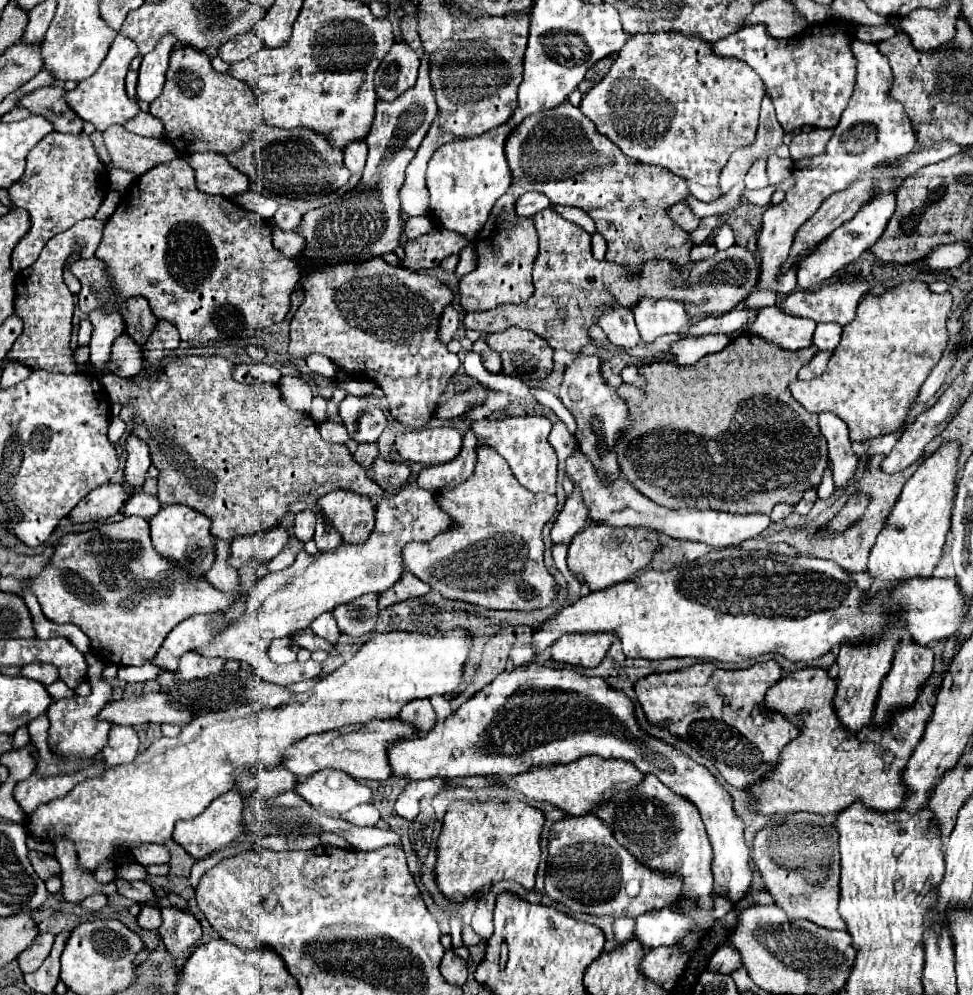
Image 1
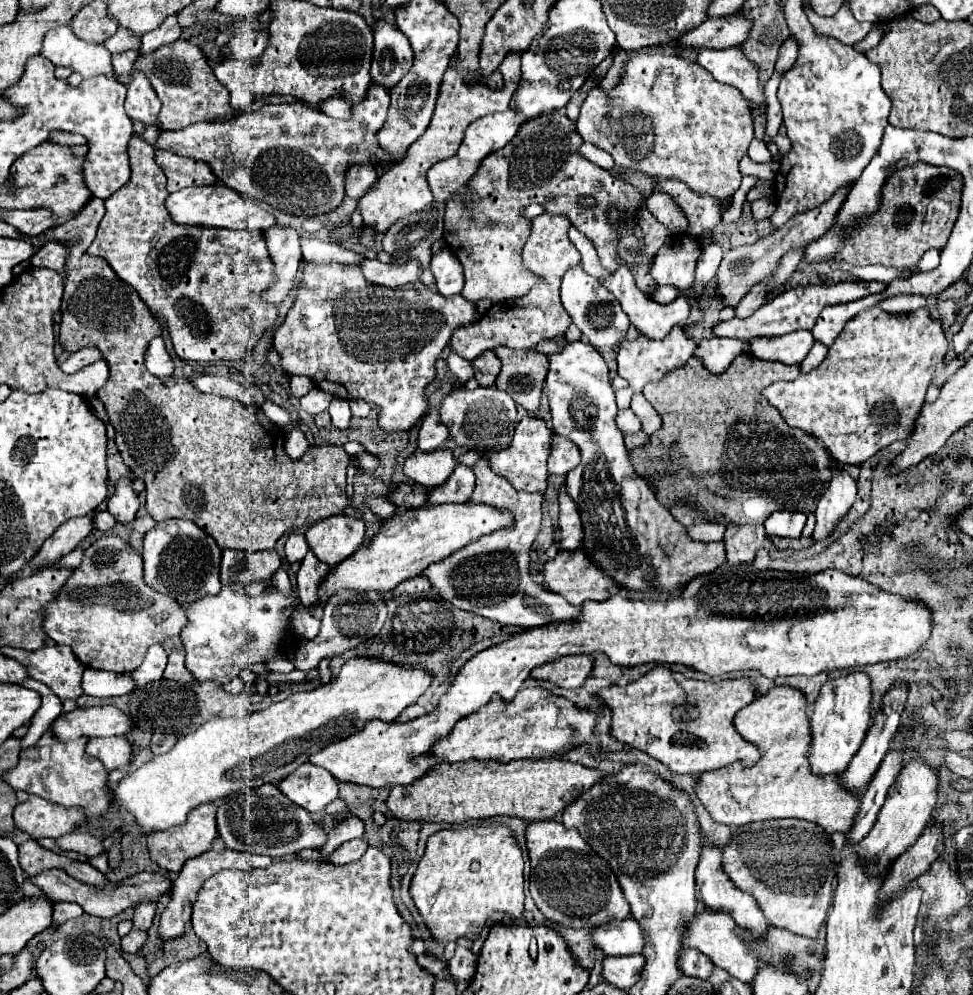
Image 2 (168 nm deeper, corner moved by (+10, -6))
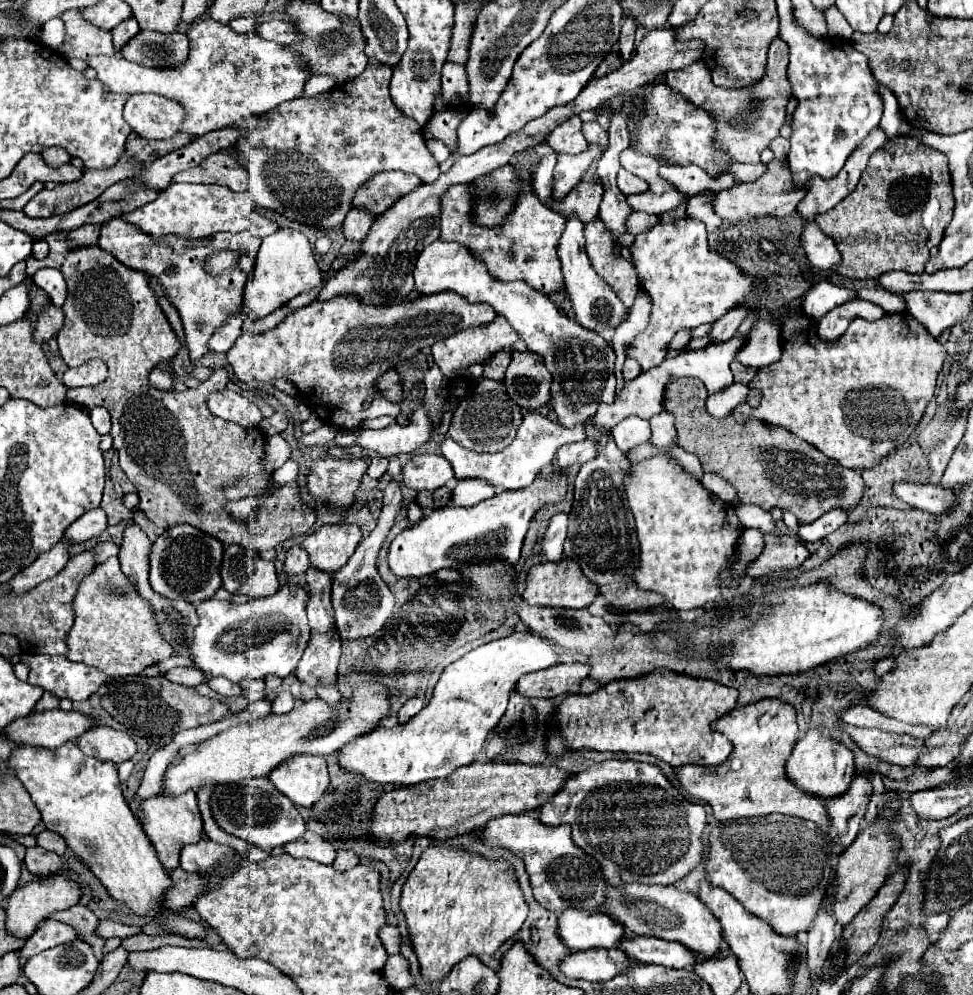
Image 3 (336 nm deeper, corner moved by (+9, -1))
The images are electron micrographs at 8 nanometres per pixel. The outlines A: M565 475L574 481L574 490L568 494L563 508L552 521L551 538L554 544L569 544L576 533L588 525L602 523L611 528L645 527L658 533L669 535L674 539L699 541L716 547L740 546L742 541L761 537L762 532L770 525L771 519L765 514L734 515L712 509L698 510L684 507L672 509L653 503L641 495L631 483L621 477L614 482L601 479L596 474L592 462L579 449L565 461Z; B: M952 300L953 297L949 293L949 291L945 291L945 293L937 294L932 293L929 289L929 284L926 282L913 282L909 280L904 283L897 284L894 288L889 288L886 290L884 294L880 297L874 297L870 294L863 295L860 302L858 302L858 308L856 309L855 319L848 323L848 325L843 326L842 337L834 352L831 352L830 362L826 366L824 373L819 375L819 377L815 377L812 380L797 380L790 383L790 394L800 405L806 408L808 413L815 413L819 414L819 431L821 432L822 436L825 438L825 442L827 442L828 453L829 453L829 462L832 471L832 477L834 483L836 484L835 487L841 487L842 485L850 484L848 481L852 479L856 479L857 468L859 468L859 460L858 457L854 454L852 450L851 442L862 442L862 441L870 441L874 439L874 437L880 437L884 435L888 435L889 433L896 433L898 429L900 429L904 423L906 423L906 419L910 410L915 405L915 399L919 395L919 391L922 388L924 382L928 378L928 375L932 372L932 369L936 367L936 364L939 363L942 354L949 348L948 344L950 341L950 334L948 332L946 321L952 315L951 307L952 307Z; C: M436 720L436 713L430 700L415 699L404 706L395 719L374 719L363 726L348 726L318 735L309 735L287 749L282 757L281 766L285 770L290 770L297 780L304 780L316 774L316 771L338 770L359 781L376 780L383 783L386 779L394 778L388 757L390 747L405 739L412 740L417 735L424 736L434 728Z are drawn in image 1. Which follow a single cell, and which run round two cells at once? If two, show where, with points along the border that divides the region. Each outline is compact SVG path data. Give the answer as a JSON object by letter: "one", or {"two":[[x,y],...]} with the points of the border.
{"A":{"two":[[575,488],[581,494],[591,523]]},"B":{"two":[[819,414],[825,411],[835,414],[847,427],[848,437],[851,441]]},"C":{"two":[[397,717],[409,722],[417,730],[418,734]]}}

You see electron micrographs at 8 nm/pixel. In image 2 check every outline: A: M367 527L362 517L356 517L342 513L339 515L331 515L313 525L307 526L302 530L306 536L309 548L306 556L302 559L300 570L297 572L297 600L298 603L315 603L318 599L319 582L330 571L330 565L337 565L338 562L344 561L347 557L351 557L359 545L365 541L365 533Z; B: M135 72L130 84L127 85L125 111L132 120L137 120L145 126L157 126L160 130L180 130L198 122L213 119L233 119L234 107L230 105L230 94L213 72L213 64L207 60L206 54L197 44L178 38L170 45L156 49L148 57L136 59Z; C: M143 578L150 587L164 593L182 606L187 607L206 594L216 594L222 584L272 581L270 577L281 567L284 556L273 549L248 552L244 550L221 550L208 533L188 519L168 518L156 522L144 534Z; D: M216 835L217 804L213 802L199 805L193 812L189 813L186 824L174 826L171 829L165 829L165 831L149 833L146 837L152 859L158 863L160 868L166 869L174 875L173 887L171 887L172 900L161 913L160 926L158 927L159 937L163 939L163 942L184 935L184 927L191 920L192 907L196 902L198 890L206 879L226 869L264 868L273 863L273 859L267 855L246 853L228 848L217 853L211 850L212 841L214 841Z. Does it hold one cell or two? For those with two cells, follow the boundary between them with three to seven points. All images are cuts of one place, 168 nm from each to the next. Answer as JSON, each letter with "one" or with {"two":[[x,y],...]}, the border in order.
{"A":{"two":[[308,548],[318,557],[329,565]]},"B":{"two":[[135,70],[140,69],[145,74],[160,101],[160,107],[156,115],[157,125]]},"C":{"two":[[221,550],[218,570],[218,578],[221,584]]},"D":{"two":[[211,850],[206,850],[190,858],[174,875]]}}

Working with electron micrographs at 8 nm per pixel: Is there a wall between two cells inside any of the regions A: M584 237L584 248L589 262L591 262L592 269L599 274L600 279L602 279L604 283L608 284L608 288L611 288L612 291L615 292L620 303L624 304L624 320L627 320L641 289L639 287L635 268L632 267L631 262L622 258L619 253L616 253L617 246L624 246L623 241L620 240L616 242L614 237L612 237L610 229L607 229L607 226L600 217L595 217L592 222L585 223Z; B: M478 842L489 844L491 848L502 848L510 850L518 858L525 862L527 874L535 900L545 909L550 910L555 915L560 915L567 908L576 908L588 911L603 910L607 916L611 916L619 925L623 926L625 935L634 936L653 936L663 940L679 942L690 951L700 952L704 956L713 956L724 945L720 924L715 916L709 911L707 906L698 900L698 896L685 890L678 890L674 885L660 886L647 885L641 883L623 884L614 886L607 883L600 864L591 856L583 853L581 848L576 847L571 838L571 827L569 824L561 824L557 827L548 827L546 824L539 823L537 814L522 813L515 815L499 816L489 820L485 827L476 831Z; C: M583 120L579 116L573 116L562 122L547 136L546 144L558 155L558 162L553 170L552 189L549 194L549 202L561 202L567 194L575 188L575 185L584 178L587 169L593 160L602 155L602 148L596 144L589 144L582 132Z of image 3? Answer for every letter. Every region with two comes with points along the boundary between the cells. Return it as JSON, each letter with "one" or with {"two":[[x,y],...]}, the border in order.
{"A":"one","B":{"two":[[608,883],[604,889],[602,909]]},"C":{"two":[[590,145],[578,154],[558,155]]}}

